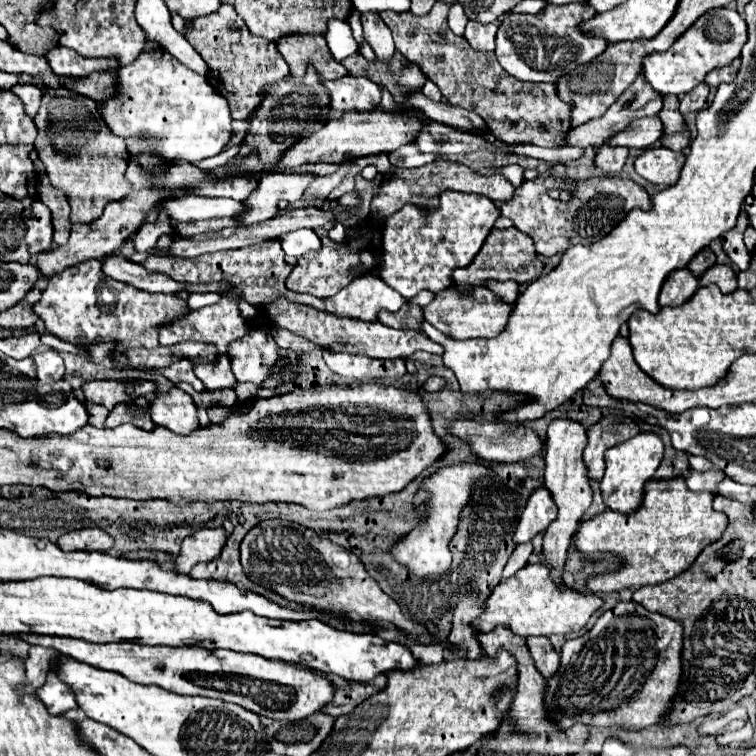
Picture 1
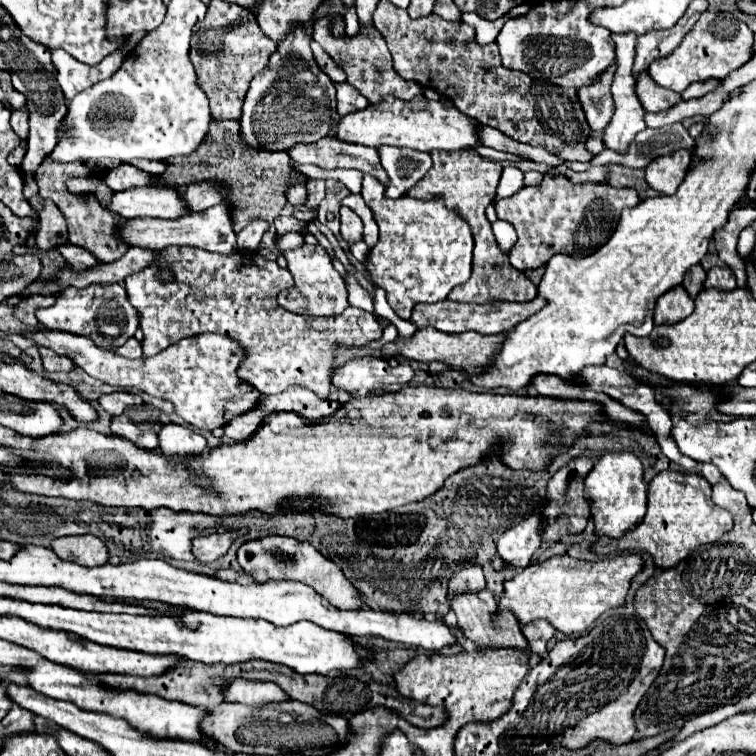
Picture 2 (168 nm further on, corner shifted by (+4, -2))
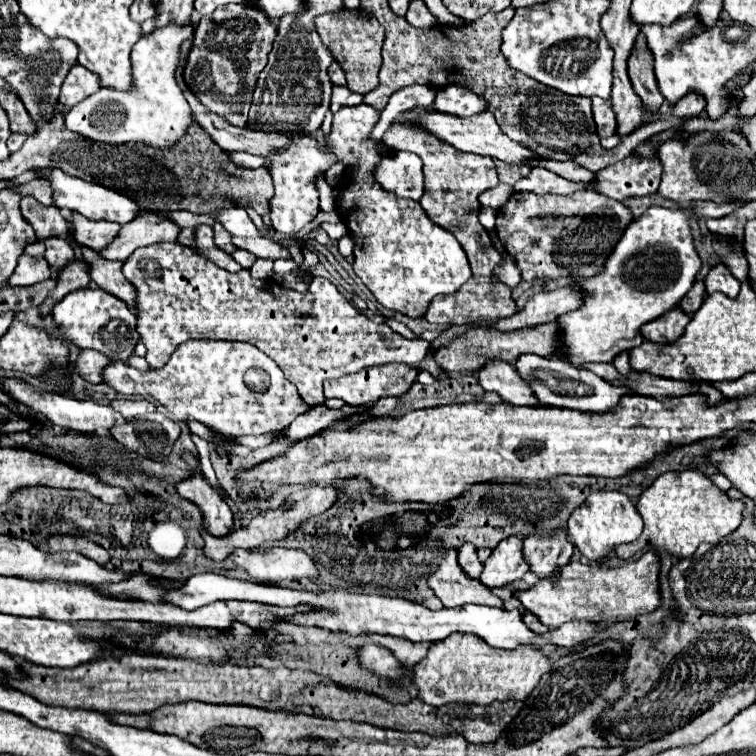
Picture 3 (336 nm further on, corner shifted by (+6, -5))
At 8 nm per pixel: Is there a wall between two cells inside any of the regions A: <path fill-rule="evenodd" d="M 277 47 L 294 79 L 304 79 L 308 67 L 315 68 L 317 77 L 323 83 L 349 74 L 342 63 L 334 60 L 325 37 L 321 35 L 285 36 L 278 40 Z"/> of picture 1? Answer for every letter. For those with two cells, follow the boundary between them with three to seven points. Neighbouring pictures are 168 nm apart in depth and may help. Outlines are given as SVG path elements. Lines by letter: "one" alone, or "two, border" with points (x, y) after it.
A: one

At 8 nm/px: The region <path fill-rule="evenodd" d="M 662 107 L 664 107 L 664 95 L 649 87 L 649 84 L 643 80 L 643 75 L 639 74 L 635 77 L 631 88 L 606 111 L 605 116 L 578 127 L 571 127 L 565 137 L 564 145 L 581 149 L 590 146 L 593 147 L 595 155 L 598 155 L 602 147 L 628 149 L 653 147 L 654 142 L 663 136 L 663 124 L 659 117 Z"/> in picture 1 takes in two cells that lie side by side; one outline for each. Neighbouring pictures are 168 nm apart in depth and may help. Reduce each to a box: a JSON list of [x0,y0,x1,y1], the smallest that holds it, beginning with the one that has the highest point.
[[564,74,664,149],[593,116,663,155]]

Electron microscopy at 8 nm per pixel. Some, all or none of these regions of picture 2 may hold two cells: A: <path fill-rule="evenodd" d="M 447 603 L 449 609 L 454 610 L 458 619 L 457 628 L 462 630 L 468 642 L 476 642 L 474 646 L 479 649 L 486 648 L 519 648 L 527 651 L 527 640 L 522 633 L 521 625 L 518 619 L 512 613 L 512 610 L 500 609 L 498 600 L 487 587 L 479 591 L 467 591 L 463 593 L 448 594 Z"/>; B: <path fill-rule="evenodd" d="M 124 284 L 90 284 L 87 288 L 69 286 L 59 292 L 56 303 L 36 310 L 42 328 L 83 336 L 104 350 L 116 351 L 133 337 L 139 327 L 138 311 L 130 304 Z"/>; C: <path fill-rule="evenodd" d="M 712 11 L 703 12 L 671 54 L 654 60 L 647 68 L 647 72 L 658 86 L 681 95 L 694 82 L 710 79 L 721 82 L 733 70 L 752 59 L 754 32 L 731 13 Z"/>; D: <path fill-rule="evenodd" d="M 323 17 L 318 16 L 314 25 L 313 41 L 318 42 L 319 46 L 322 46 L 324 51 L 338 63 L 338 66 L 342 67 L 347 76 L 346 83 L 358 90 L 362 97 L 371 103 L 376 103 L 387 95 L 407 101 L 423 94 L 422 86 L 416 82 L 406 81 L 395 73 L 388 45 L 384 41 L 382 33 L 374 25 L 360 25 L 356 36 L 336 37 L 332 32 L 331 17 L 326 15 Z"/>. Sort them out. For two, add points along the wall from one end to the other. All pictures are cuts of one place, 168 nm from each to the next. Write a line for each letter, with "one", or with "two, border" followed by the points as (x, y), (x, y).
A: one
B: one
C: one
D: one

